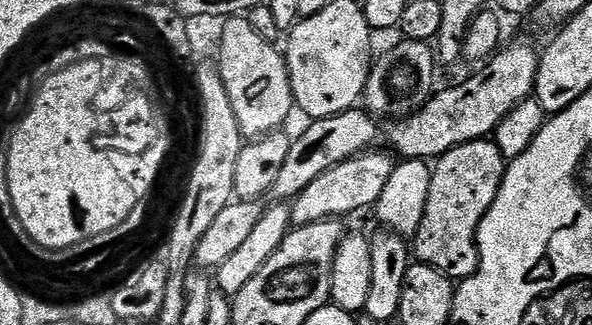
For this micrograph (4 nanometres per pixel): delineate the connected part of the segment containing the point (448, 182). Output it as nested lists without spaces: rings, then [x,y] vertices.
[[[492,138],[464,143],[436,160],[431,193],[427,193],[427,209],[423,209],[423,221],[411,239],[416,262],[439,269],[439,273],[454,281],[476,273],[479,265],[477,230],[499,193],[506,166],[507,161]]]

